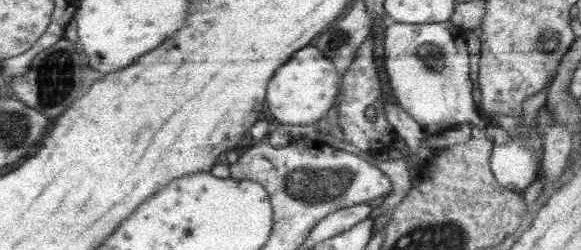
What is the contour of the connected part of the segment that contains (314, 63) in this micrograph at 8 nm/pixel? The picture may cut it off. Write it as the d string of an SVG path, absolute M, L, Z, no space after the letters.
M306 45L294 52L282 67L274 72L268 84L268 110L274 117L274 124L286 126L314 126L317 121L327 115L332 108L334 99L338 95L341 78L338 77L335 67L324 57L324 54L315 45Z

